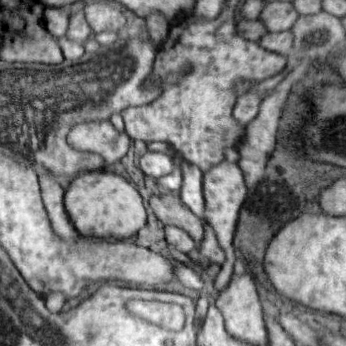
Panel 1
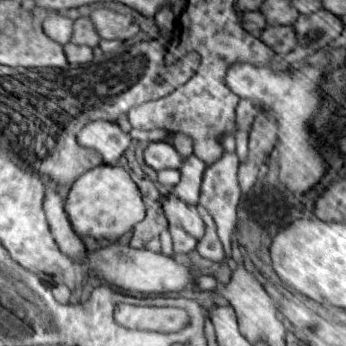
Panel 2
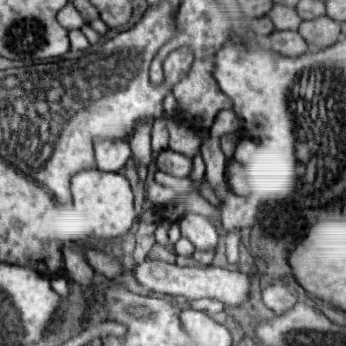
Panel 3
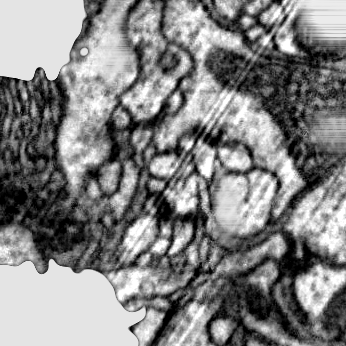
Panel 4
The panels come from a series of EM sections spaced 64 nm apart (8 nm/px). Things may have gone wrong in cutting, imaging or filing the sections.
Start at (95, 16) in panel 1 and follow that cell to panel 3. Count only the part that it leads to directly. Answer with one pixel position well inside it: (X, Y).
(114, 7)

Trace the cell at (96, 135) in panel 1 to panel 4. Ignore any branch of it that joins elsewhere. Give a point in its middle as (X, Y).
(235, 158)

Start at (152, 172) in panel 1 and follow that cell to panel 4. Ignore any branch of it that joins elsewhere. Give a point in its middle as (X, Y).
(164, 166)

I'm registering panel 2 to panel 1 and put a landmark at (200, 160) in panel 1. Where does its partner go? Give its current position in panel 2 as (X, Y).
(204, 154)

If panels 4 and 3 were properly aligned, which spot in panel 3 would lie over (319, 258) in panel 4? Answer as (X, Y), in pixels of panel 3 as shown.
(26, 258)

